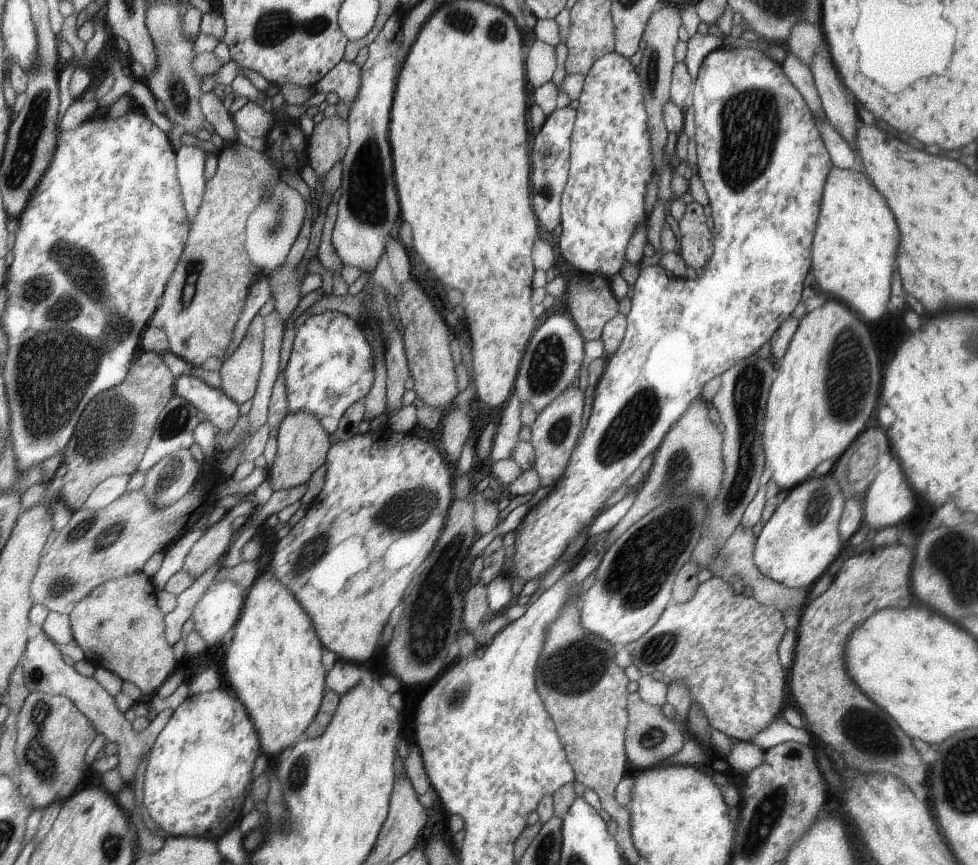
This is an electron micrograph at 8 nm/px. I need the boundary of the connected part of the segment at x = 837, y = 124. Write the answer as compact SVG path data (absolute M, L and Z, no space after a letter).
M816 52L810 68L828 122L834 126L834 130L840 132L840 136L848 144L856 148L860 118L856 112L856 106L850 102L846 92L840 88L840 80L836 76L836 70L832 68L832 62Z

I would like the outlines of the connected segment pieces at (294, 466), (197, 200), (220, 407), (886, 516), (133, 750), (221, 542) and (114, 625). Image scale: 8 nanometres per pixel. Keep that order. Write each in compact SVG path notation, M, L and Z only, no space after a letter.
M312 413L288 414L277 431L277 456L273 466L268 468L270 487L274 492L287 490L308 483L312 472L327 462L330 449L330 435Z
M182 146L178 150L178 181L181 182L190 229L204 199L204 166L207 155L196 146Z
M182 374L177 379L176 392L199 412L204 413L206 421L209 421L217 432L232 431L241 418L240 406L234 403L232 398L190 374Z
M894 458L888 468L878 472L862 501L863 520L873 532L895 526L910 514L914 508L914 494L904 480L900 461Z
M43 630L38 636L32 637L30 640L23 660L23 670L26 685L32 693L42 692L46 695L61 695L70 698L93 721L99 733L106 736L108 742L116 742L120 745L119 758L121 764L119 770L126 784L133 785L138 766L156 743L157 737L166 727L171 715L174 714L173 709L162 710L154 720L150 721L148 727L142 731L137 731L133 728L133 724L130 724L130 720L126 718L126 714L116 704L116 698L108 690L104 690L104 686L96 678L82 676L74 666L70 666L60 652L60 644L56 643Z
M224 516L213 526L210 526L187 553L183 569L194 577L200 577L212 564L218 562L216 558L222 556L230 536L234 534L234 524L230 516Z
M144 570L141 572L134 572L132 575L110 580L108 583L102 584L100 587L96 588L92 594L86 596L86 599L83 599L77 605L77 608L70 615L72 618L72 625L76 641L85 652L87 657L86 660L95 664L95 666L98 668L104 668L108 671L112 671L112 673L115 673L124 681L130 681L130 683L134 684L134 686L137 686L140 689L142 695L156 694L157 689L161 687L161 685L165 683L167 679L169 679L170 674L173 674L175 668L179 665L173 656L173 648L170 647L165 640L165 623L163 622L165 615L157 606L157 592L158 591L154 587L153 581L145 574Z

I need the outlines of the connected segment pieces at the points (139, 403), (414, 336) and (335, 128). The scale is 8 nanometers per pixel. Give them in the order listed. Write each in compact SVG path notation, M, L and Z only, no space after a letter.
M146 350L140 353L128 379L99 395L84 412L65 453L69 472L59 495L61 501L74 512L83 510L94 490L106 480L119 475L132 476L149 449L162 408L173 400L174 392L174 376L164 364L164 354Z
M413 279L402 286L402 297L396 300L399 316L405 328L403 344L409 372L415 381L413 390L416 391L417 397L430 407L438 408L446 414L446 411L453 406L453 399L456 399L460 392L449 346L452 333L444 318Z
M339 117L324 118L315 126L308 140L308 156L316 175L325 177L327 171L343 160L349 146L348 122Z

